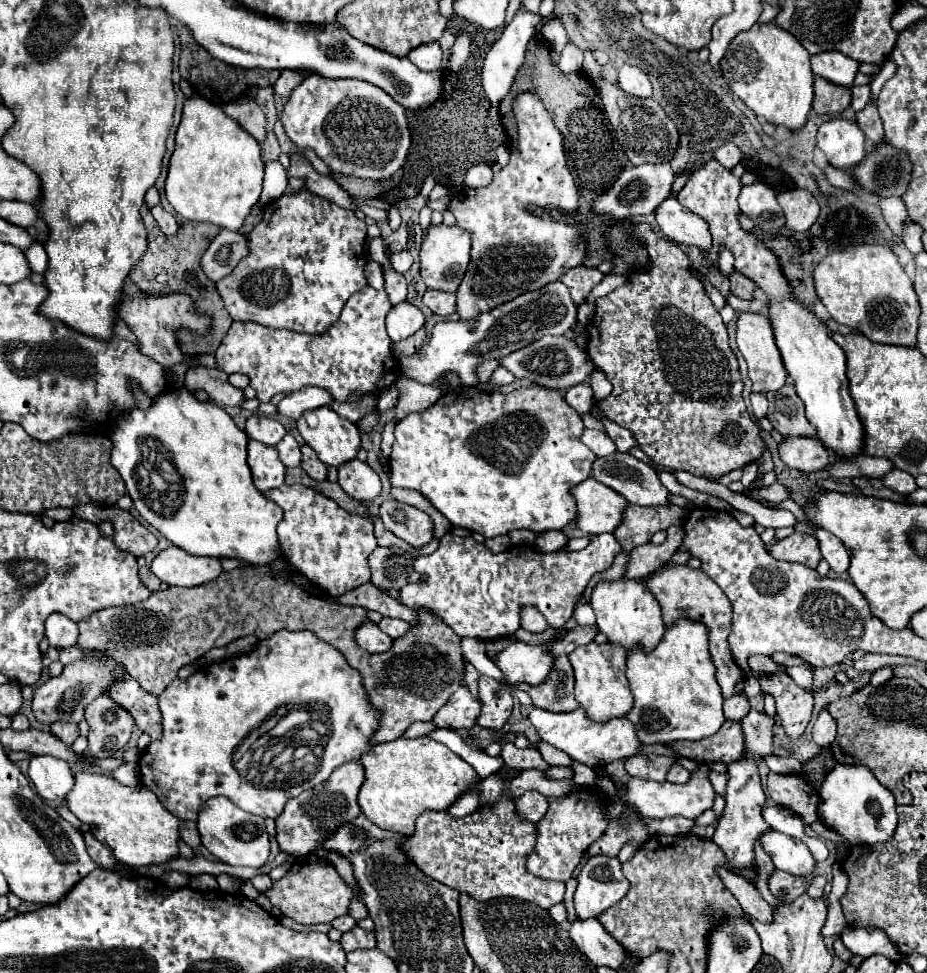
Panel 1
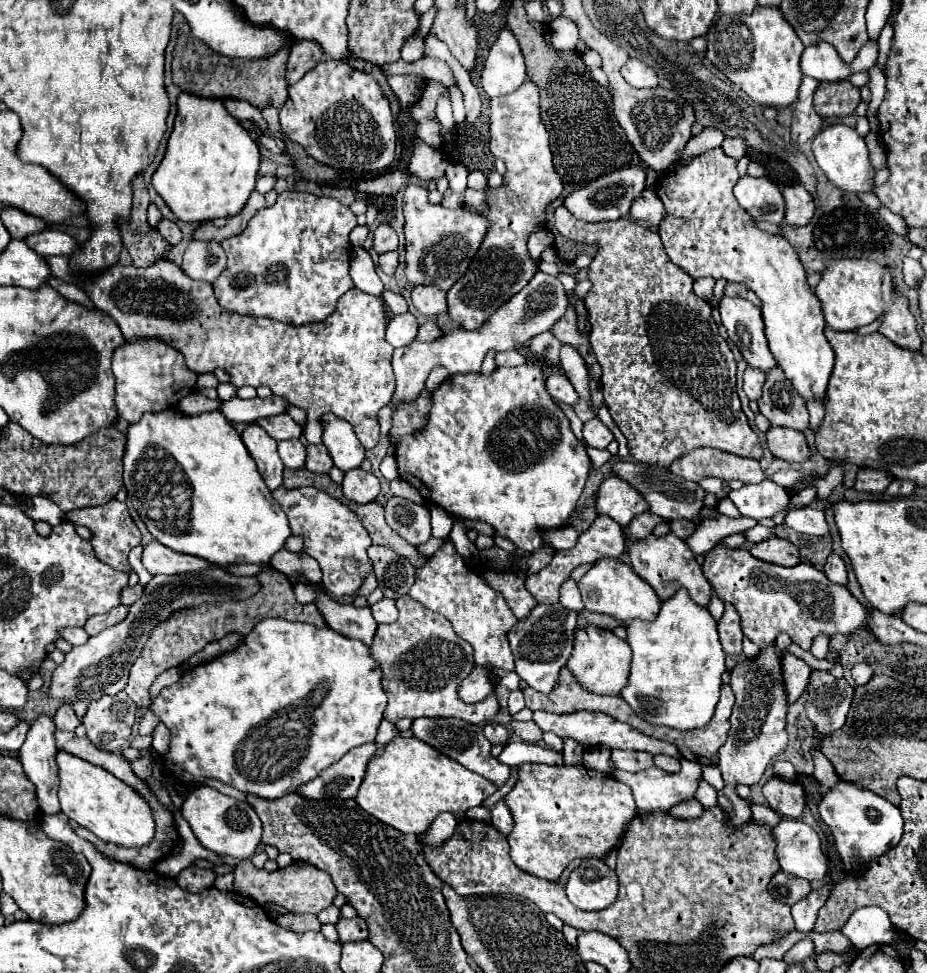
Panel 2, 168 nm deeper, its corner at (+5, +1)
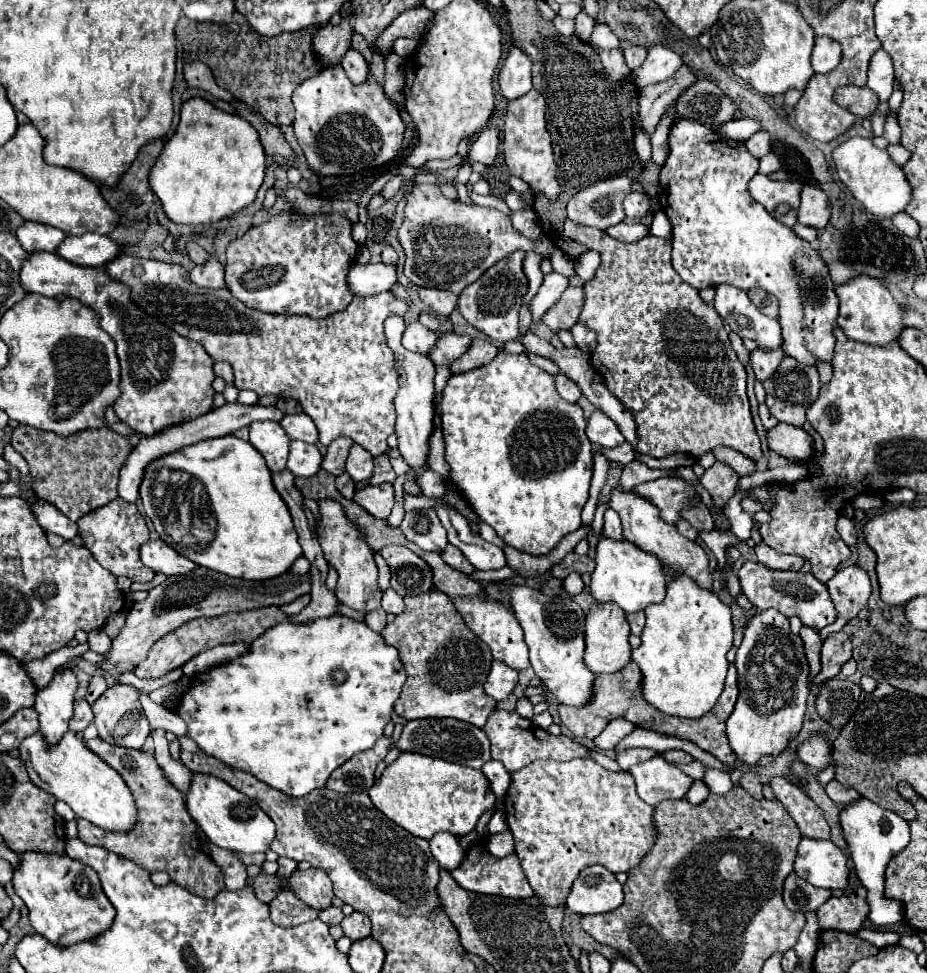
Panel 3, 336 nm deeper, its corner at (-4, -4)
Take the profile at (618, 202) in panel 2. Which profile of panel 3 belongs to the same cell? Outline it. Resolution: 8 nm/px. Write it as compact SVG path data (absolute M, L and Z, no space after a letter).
M614 177L612 181L600 181L572 197L568 201L568 219L578 225L608 229L624 221L622 199L630 193L628 177Z

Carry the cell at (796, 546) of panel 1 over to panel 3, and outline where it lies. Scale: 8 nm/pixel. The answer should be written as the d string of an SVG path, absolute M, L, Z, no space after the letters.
M766 543L756 545L754 551L756 551L758 561L760 561L762 565L766 565L768 569L778 569L778 571L786 571L786 569L790 569L790 571L798 571L798 569L802 567L802 563L804 563L802 557L798 557L798 555L784 555L784 553L778 553L778 551L774 551L772 547L768 547Z

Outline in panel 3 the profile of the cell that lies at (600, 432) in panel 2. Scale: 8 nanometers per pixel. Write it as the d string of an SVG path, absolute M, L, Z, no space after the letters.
M598 409L592 413L588 419L588 429L586 429L588 439L592 445L604 445L604 447L618 447L624 443L624 435L620 433L618 425Z

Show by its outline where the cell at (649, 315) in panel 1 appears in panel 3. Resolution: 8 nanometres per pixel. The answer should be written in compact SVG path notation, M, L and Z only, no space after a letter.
M566 219L564 223L564 235L570 237L572 241L588 247L588 249L594 249L600 253L600 267L596 269L596 275L594 279L590 279L586 285L584 285L584 303L582 303L582 309L580 309L580 317L578 317L578 323L586 325L588 329L592 329L596 333L596 349L592 351L590 355L590 361L592 361L592 367L596 373L600 373L604 377L604 383L606 387L616 393L616 397L632 411L636 423L638 423L638 453L644 453L644 455L650 455L650 457L668 457L672 453L688 453L692 457L700 457L708 451L712 451L714 447L718 445L726 445L726 447L732 447L736 451L740 451L742 455L746 455L748 459L756 461L762 457L762 451L760 451L760 439L756 435L756 429L754 429L754 423L752 423L752 415L750 415L750 405L748 405L748 397L746 397L746 369L744 365L738 361L736 357L736 351L732 349L730 345L730 339L728 339L728 333L722 325L722 319L720 315L716 313L716 309L708 303L704 303L698 295L696 289L692 289L686 281L680 281L680 275L672 269L672 263L670 263L670 251L672 251L672 243L668 239L660 239L660 237L654 237L654 235L648 235L636 243L622 243L618 239L612 239L608 237L604 231L600 229L594 229L594 227L584 227L584 225L576 225L574 221Z

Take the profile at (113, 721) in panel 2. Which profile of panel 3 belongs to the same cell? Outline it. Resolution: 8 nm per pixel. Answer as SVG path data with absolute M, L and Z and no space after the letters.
M112 685L108 687L94 703L94 725L98 727L98 733L104 741L112 743L112 745L124 745L130 749L142 749L146 737L150 735L150 725L148 719L142 711L142 705L138 701L138 691L130 685Z

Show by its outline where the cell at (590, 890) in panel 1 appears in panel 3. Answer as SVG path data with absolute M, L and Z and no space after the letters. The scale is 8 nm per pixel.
M592 865L582 869L576 877L566 899L566 907L578 915L596 915L614 911L620 907L622 899L622 885L616 881L616 877L608 869Z

